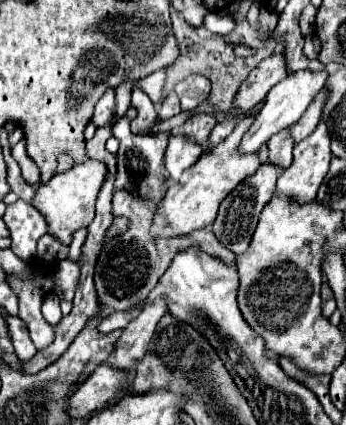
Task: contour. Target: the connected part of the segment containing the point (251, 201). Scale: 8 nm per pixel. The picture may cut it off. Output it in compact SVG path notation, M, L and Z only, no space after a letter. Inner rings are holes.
M264 163L264 165L260 165L260 169L256 171L256 175L244 179L244 181L222 201L222 207L220 207L220 211L218 211L218 217L216 217L216 221L214 221L214 229L212 229L212 231L214 231L216 239L218 239L226 249L230 249L232 253L242 255L242 253L248 249L250 239L252 239L252 235L254 235L254 227L256 227L256 223L258 223L258 215L260 215L262 207L264 207L264 205L272 199L272 195L274 195L274 183L276 183L278 175L280 175L280 171L278 171L274 165Z

